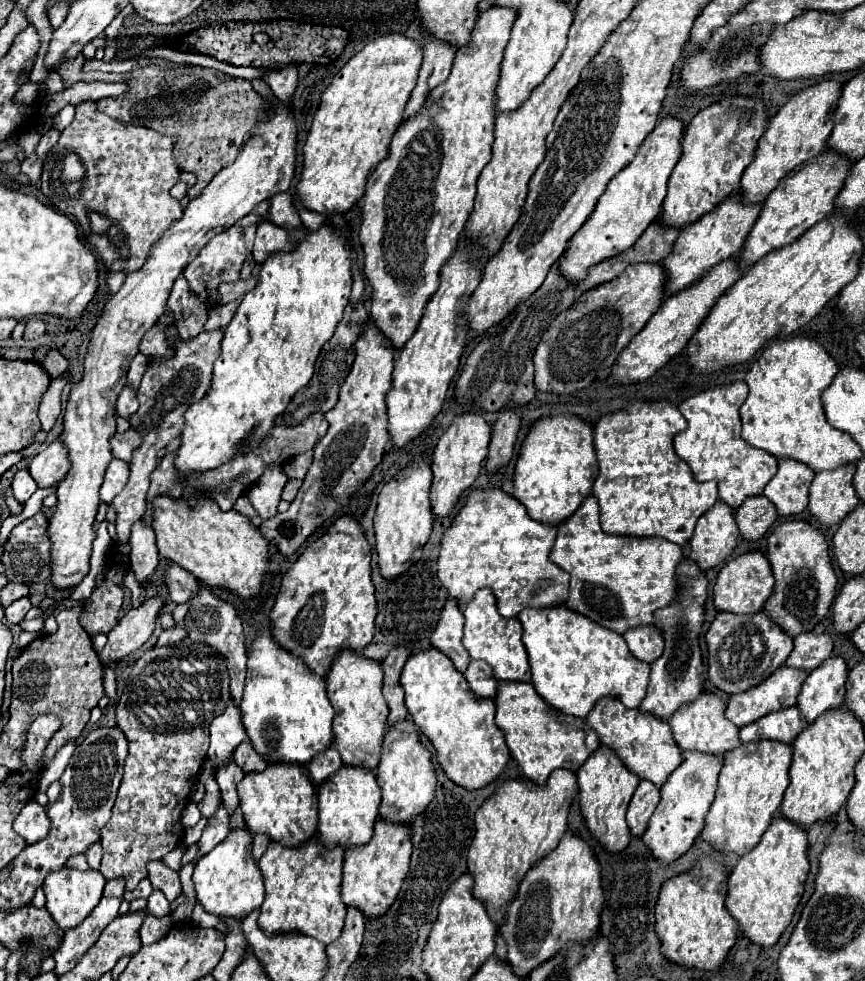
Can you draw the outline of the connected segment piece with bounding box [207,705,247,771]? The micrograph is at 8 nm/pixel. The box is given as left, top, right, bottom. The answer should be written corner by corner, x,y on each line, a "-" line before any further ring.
227,705
223,715
215,717
211,723
211,745
207,759
211,761
213,771
217,771
219,765
227,765
235,747
245,739
247,735
239,709
235,705

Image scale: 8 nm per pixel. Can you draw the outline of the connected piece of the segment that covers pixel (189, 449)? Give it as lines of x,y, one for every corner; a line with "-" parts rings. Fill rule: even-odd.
331,225
309,233
303,241
297,241
295,237
297,233
289,233
289,239
297,245
295,251
275,253
261,265
259,285
243,297
231,323
223,329
221,355
217,357
213,367
211,387
201,401
193,403
185,411
181,445
175,455
175,467
181,481
187,481
191,473
211,471
219,465
225,465
227,461
231,461
231,457
235,457
235,451
253,435
261,439
271,435
275,419
291,403
291,397
311,381
315,373
315,359
325,341
331,339
337,321
343,317
343,309
353,285
347,237

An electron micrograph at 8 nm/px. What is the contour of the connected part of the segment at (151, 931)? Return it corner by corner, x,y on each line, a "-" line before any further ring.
152,915
150,918
145,918
139,931
142,945
147,946
158,941
171,930
171,927
173,920
170,915
161,918

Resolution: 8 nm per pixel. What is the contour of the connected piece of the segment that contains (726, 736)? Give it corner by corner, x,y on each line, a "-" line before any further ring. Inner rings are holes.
703,691
693,703
683,705
671,719
669,725
673,729
673,739
683,751
699,751
699,753
711,753
711,755
725,755
727,751
741,745
739,741
739,729
731,725
731,721
725,719
725,703
715,695

